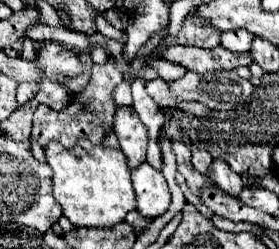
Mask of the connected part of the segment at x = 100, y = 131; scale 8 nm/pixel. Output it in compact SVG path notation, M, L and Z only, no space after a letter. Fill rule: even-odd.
M108 57L104 65L92 63L90 83L82 91L74 93L70 97L70 103L64 109L56 111L56 109L50 109L48 105L36 107L30 141L40 143L42 147L46 147L50 141L58 141L64 147L72 147L78 143L78 139L88 139L94 145L102 145L104 137L112 131L112 125L114 125L116 105L114 105L112 93L114 93L114 87L120 85L122 81L124 81L124 73L116 67L116 61L112 57Z

